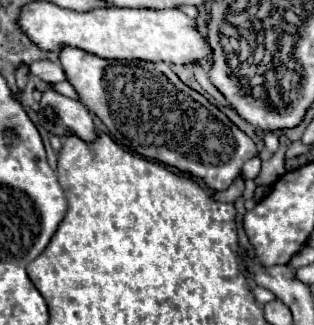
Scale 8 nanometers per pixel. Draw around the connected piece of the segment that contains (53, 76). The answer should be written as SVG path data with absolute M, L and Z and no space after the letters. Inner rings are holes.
M40 60L40 62L32 64L30 74L38 74L42 80L52 82L52 84L62 82L66 78L64 72L62 72L62 66L58 66L56 62L50 62L50 60Z

